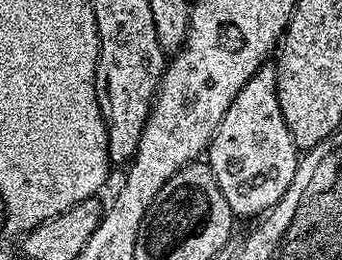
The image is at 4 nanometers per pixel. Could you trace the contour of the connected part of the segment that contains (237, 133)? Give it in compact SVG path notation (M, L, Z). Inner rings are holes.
M265 64L241 87L235 102L225 111L225 119L221 119L205 154L206 164L211 166L217 187L221 187L221 195L225 195L232 214L236 218L258 218L289 191L300 156L293 135L289 135L285 115L281 115L281 103L277 103L275 66Z

